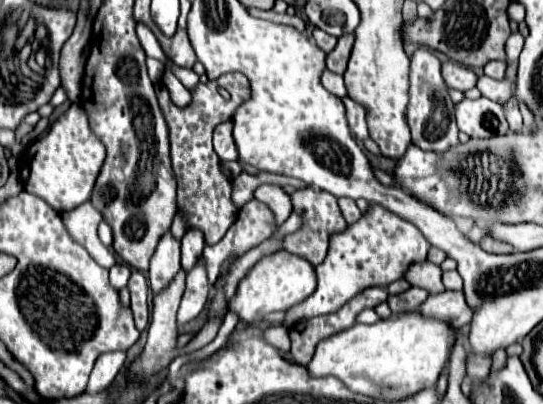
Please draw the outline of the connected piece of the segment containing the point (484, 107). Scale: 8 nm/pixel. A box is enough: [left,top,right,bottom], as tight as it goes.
[455,97,509,139]

